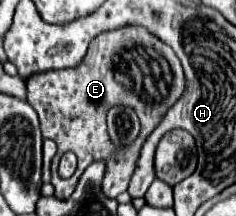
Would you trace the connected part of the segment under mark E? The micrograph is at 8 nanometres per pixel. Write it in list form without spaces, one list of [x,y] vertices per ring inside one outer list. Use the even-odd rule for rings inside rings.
[[[124,26],[118,30],[102,32],[102,34],[98,34],[98,38],[94,38],[94,42],[90,42],[88,52],[78,66],[32,74],[30,80],[24,80],[26,100],[34,106],[34,110],[40,116],[42,136],[54,140],[58,146],[58,152],[52,160],[52,180],[50,180],[54,186],[56,198],[62,198],[62,200],[70,198],[78,184],[78,178],[84,174],[84,170],[90,166],[90,162],[96,162],[96,160],[106,162],[106,174],[102,178],[102,192],[108,198],[116,198],[118,194],[126,192],[130,176],[132,176],[136,160],[138,160],[138,152],[140,152],[146,136],[158,126],[158,122],[162,120],[166,110],[182,96],[184,72],[182,72],[180,60],[174,52],[172,52],[172,56],[168,56],[170,52],[164,52],[162,48],[158,50],[158,54],[160,54],[158,60],[166,60],[162,64],[166,70],[166,80],[152,82],[152,76],[148,74],[146,68],[154,66],[152,64],[152,60],[156,58],[154,50],[152,50],[152,56],[146,58],[150,62],[144,62],[134,52],[134,48],[138,44],[142,44],[142,42],[138,42],[138,40],[142,40],[142,36],[140,36],[142,32],[148,32],[148,30],[138,28],[138,26]],[[114,104],[126,104],[126,106],[134,108],[140,118],[138,138],[130,146],[120,148],[120,150],[110,142],[110,136],[106,132],[106,112]],[[64,152],[74,152],[78,158],[78,170],[68,180],[62,180],[58,176],[58,162]]]

